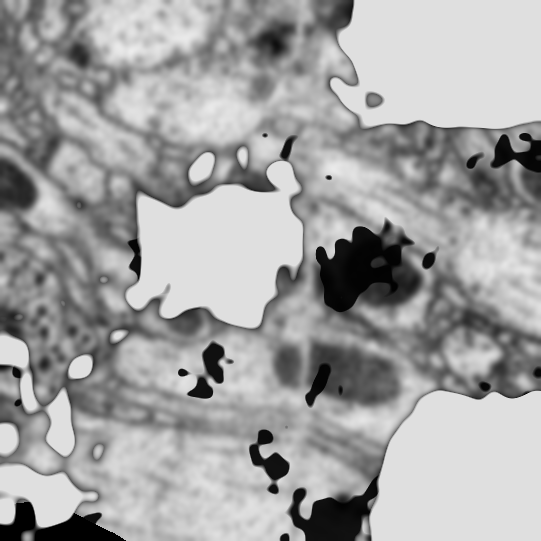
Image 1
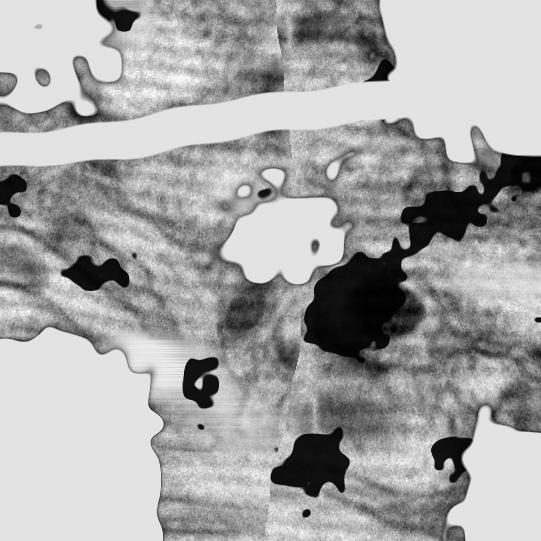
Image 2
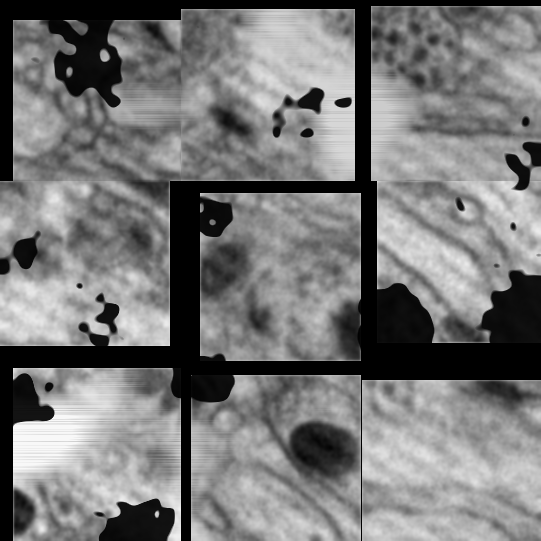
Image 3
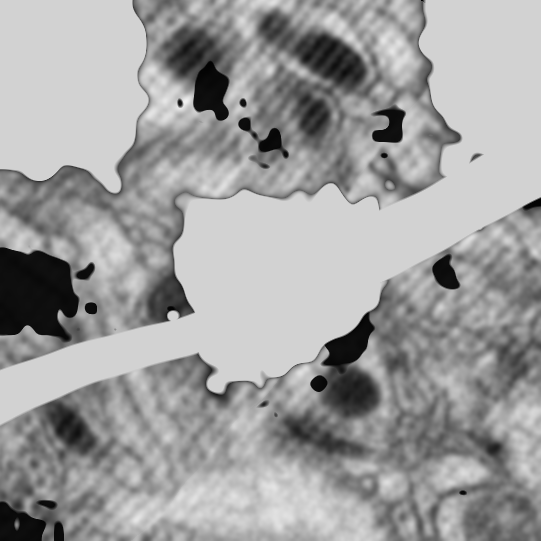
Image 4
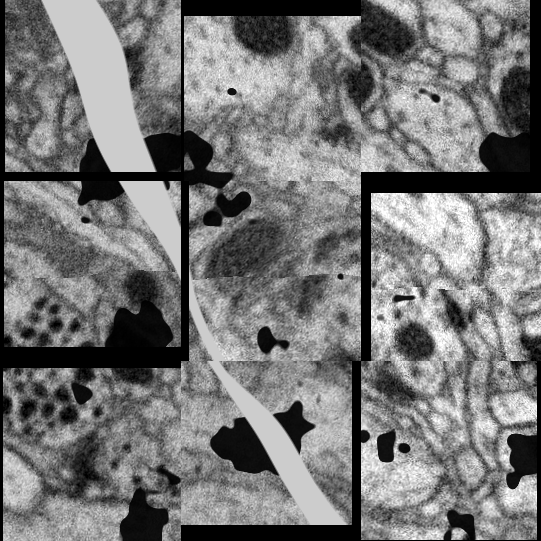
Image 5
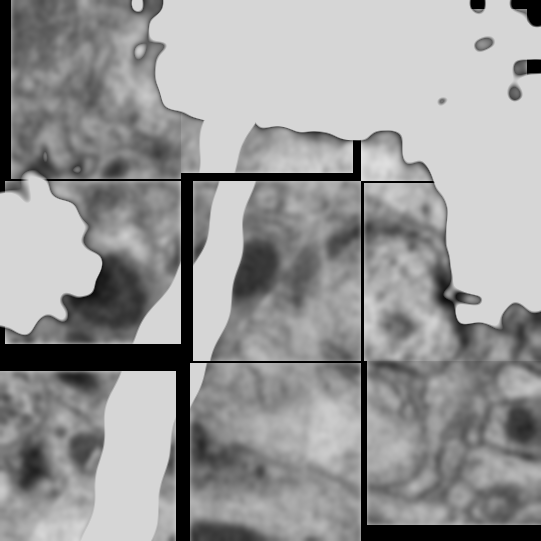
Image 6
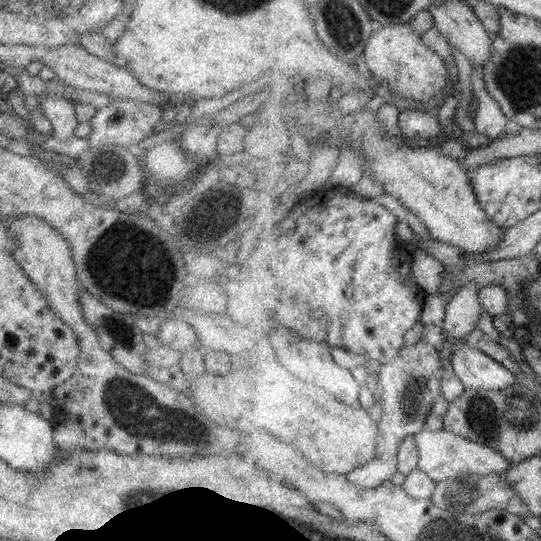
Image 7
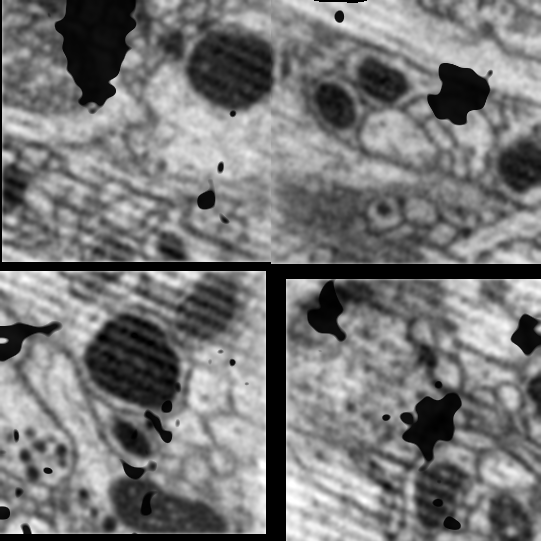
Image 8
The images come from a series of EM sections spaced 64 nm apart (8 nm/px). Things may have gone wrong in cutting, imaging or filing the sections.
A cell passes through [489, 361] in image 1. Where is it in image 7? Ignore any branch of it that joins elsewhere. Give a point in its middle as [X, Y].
[476, 371]

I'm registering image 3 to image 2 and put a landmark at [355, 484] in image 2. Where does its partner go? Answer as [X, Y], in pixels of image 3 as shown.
[487, 500]

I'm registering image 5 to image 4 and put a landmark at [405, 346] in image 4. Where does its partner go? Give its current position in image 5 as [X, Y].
[459, 300]

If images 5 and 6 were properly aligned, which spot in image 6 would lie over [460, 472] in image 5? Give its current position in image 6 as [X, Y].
[444, 450]

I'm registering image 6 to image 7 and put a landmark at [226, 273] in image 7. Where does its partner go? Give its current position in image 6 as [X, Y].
[284, 308]

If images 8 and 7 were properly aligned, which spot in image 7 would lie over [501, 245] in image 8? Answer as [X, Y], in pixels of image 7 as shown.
[501, 163]

